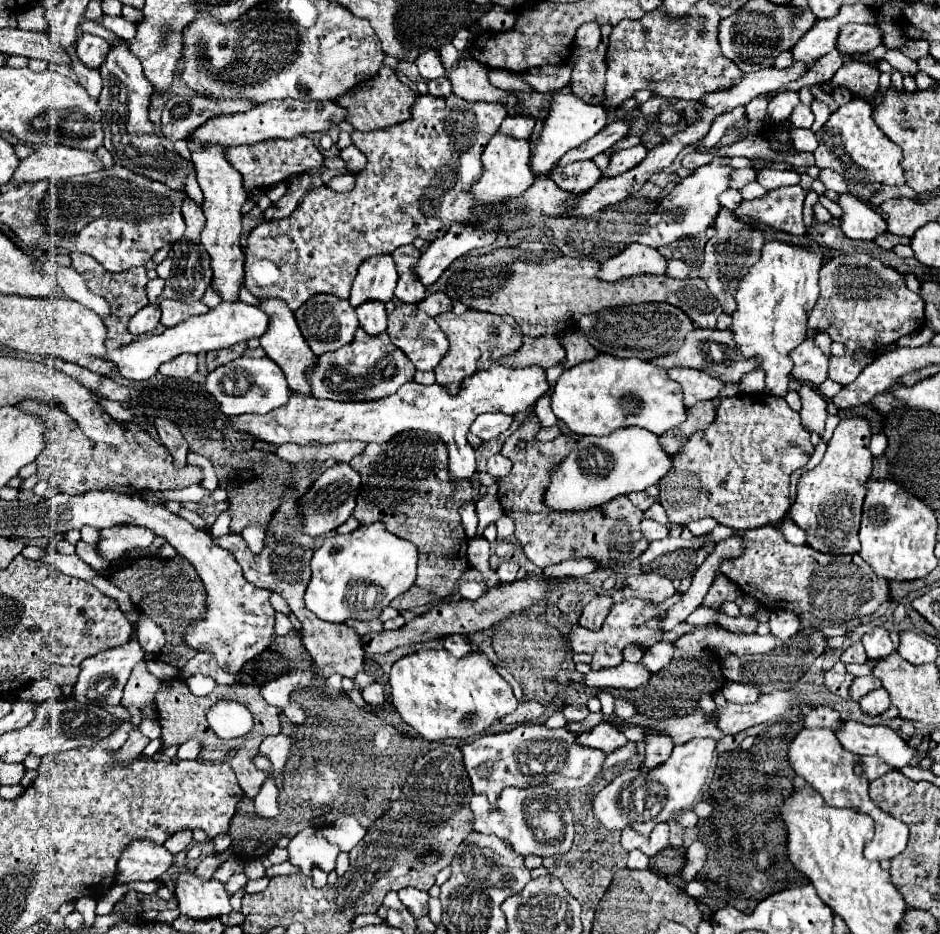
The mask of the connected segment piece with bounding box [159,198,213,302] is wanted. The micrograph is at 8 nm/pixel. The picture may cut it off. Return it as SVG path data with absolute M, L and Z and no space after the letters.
M185 200L185 206L181 206L181 214L185 218L187 230L185 234L173 244L173 268L171 268L171 276L165 280L165 288L159 300L179 300L179 302L197 302L203 298L207 286L211 284L213 278L213 270L211 270L211 262L209 262L209 254L205 254L205 248L199 242L201 236L201 228L205 224L205 216L203 210L197 206L195 200Z

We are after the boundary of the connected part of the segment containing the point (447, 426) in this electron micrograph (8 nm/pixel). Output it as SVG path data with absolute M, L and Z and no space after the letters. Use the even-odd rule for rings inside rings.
M497 362L491 364L489 370L475 372L465 378L457 396L451 396L443 386L423 386L417 382L409 382L401 386L393 396L381 398L377 402L333 402L319 400L305 394L291 394L289 402L269 414L241 414L231 418L229 426L237 432L245 432L255 440L267 444L333 444L341 440L361 440L365 444L377 442L385 444L397 432L403 430L427 430L437 432L441 440L449 448L449 474L451 482L471 480L475 474L475 454L467 444L467 430L471 422L483 412L503 412L503 414L519 414L531 408L541 394L547 390L545 370L539 366L531 368L507 368Z

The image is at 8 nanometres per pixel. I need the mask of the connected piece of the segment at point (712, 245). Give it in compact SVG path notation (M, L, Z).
M721 210L715 218L715 230L717 236L711 238L705 246L705 262L701 268L691 268L689 264L681 260L669 260L665 274L675 280L683 278L703 278L711 290L711 294L719 300L723 312L731 314L735 310L735 290L741 282L741 278L747 274L747 270L759 260L761 246L763 246L763 232L757 228L751 228L743 220L737 220L733 212Z

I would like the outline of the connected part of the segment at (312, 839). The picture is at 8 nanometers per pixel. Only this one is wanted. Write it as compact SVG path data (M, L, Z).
M305 828L297 836L291 838L289 846L289 862L299 866L303 874L311 876L313 868L321 868L325 874L335 870L337 856L339 856L339 846L327 842L321 834L319 828Z

